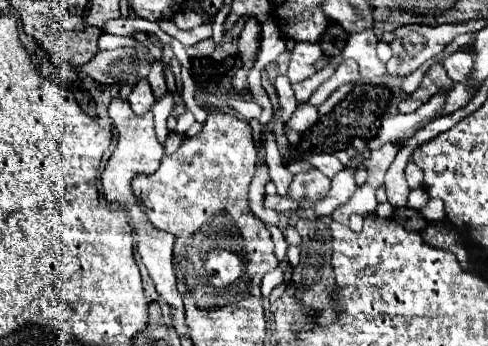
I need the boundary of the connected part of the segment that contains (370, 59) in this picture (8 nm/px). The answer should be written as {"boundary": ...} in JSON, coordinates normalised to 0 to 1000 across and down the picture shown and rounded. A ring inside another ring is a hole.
{"boundary":[[[750,87],[742,98],[717,98],[701,145],[701,168],[725,168],[742,214],[787,220],[791,191],[770,162],[770,127],[775,127],[775,110],[766,87]]]}

